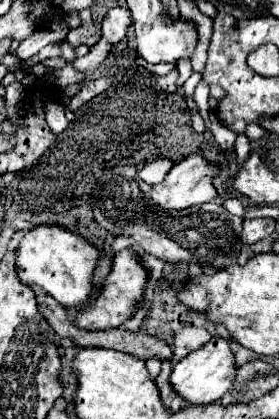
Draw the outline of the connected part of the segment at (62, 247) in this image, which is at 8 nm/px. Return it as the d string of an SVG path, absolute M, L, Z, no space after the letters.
M38 226L30 230L18 244L18 278L24 284L42 286L62 306L84 308L94 294L94 270L100 260L100 250L78 234L62 230L60 226Z

